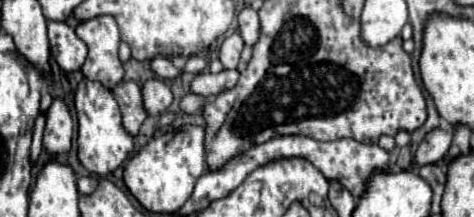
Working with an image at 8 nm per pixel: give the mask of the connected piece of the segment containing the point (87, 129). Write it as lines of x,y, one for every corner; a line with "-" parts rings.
82,79
78,83
78,159
80,163
96,175
108,175
118,169
134,149
132,135
122,127
122,117
118,103
110,89
98,81

